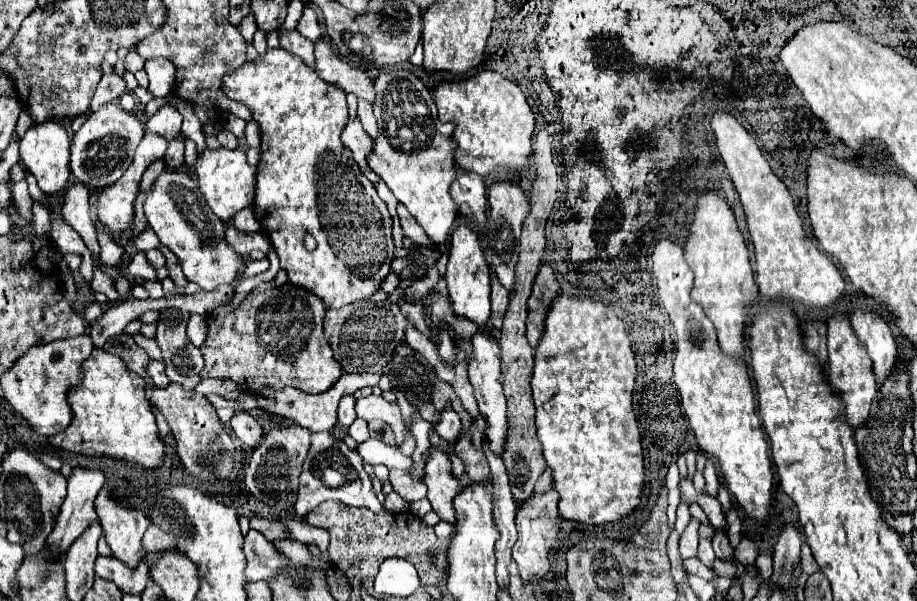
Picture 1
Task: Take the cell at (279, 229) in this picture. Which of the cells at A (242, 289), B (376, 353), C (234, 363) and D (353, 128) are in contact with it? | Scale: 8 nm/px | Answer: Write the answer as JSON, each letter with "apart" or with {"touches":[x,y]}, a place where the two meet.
{"A":{"touches":[273,246]},"B":{"touches":[346,304]},"C":{"touches":[309,291]},"D":{"touches":[351,153]}}

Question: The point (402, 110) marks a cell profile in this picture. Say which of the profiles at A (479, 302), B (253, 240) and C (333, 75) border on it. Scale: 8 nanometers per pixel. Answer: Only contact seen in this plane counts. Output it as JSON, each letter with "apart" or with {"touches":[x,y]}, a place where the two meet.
{"A":{"touches":[449,233]},"B":"apart","C":{"touches":[373,91]}}

